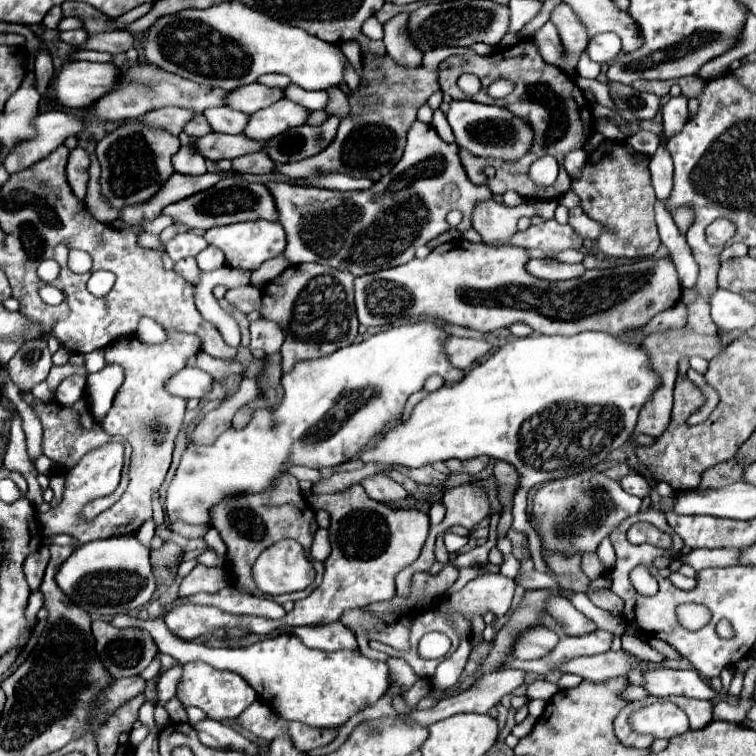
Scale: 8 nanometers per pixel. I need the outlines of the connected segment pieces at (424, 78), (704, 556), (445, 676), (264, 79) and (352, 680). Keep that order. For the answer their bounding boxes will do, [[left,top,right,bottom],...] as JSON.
[[272,51,442,181],[680,549,738,571],[431,638,470,689],[258,75,290,87],[110,615,390,729]]

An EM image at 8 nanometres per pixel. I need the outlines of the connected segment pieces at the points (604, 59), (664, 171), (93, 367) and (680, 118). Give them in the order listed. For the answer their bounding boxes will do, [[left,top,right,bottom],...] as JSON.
[[584,33,622,63],[650,145,672,203],[84,349,106,373],[662,95,690,137]]

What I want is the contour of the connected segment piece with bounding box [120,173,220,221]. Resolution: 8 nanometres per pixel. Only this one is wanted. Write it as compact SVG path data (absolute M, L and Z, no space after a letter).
M174 173L148 201L124 207L120 211L120 217L126 221L140 221L144 217L156 217L162 213L166 205L178 203L206 187L212 187L218 181L220 181L220 173L206 173L200 177L186 177L186 175Z

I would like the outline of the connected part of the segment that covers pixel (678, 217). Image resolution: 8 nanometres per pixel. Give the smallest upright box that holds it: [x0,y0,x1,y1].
[672,205,694,236]

